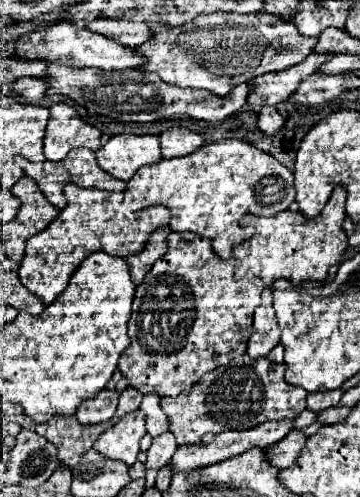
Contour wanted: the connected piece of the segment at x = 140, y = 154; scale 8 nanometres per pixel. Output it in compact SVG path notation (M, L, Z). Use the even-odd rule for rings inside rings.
M120 134L112 136L98 152L96 160L102 170L118 180L128 182L138 168L162 160L158 136Z

